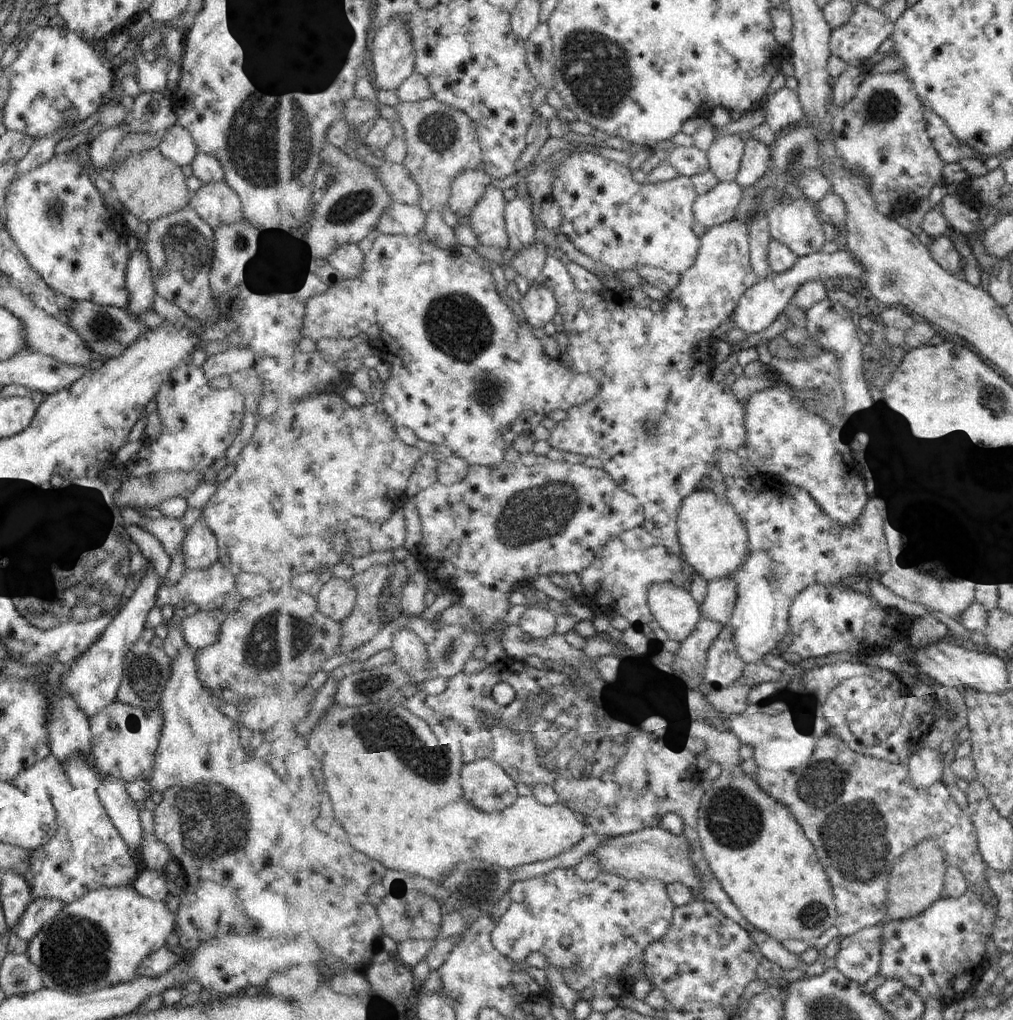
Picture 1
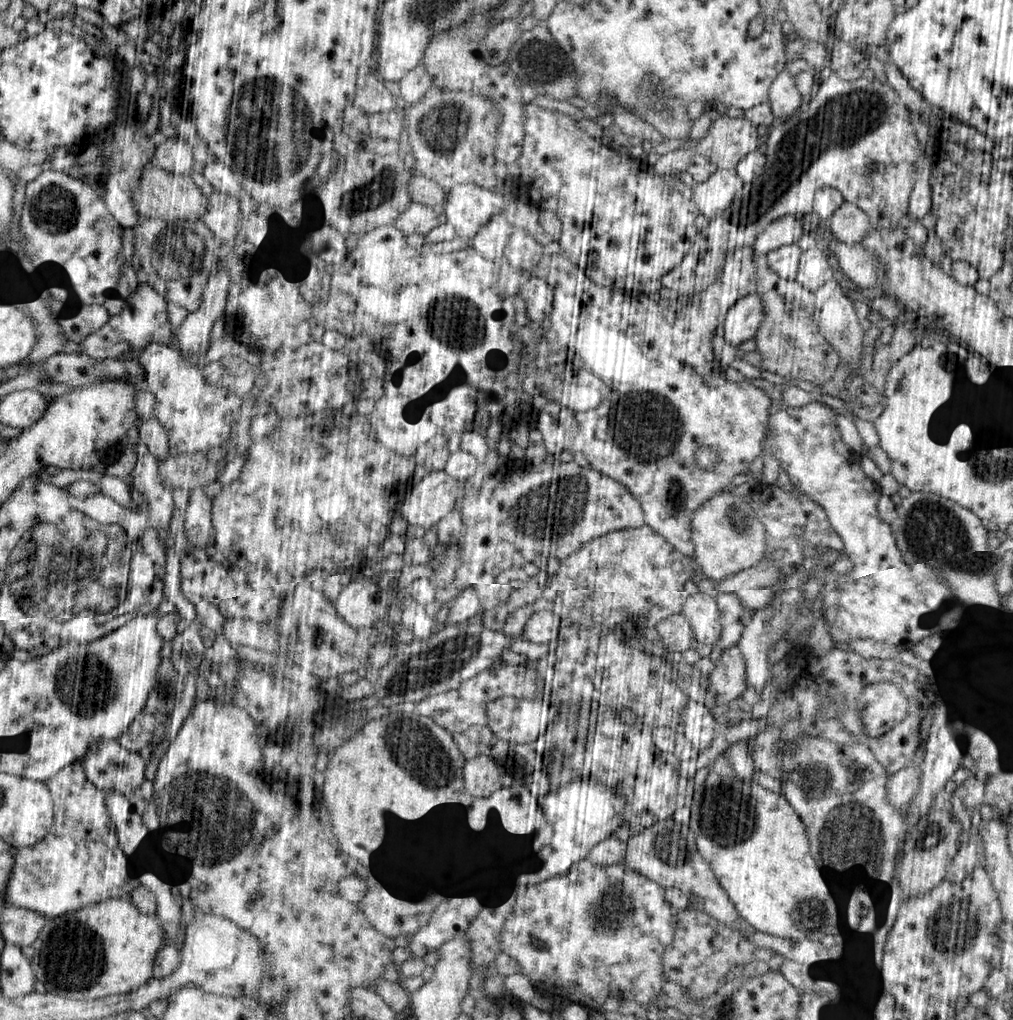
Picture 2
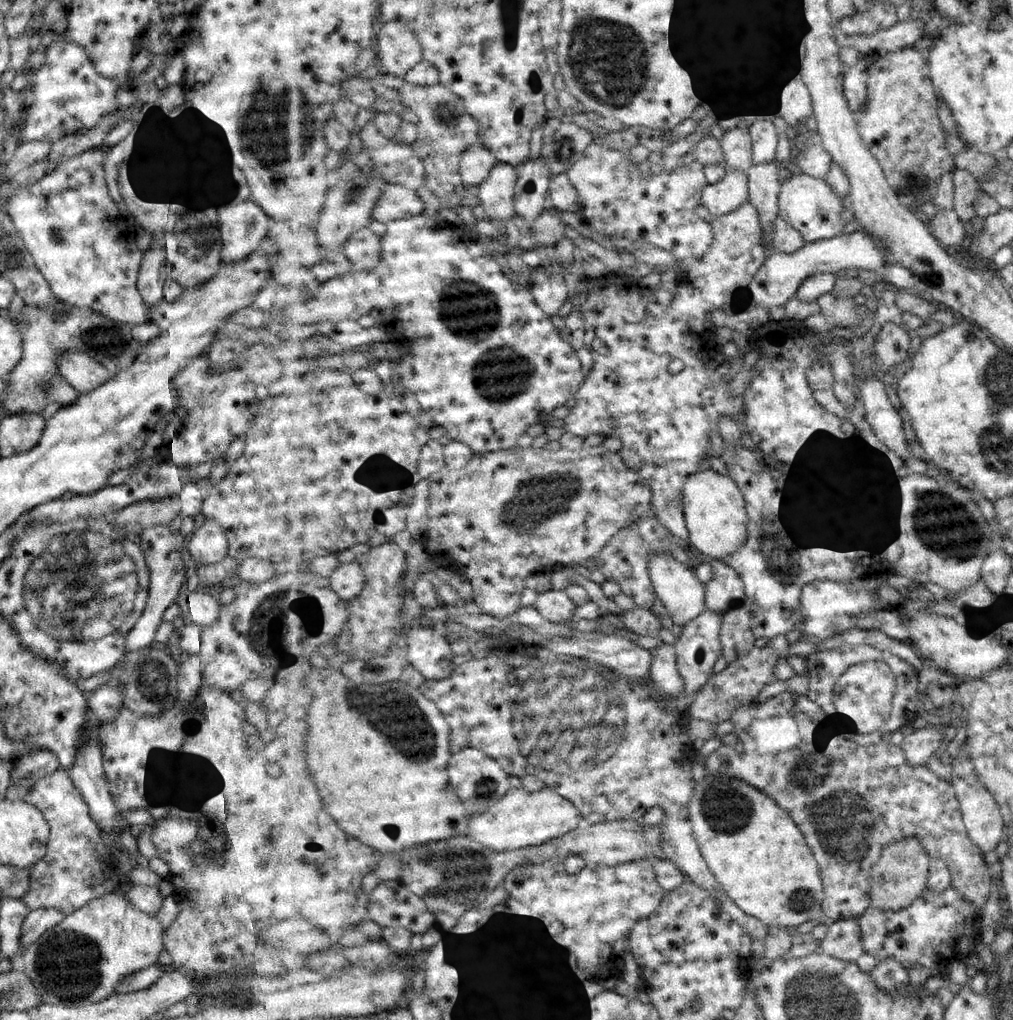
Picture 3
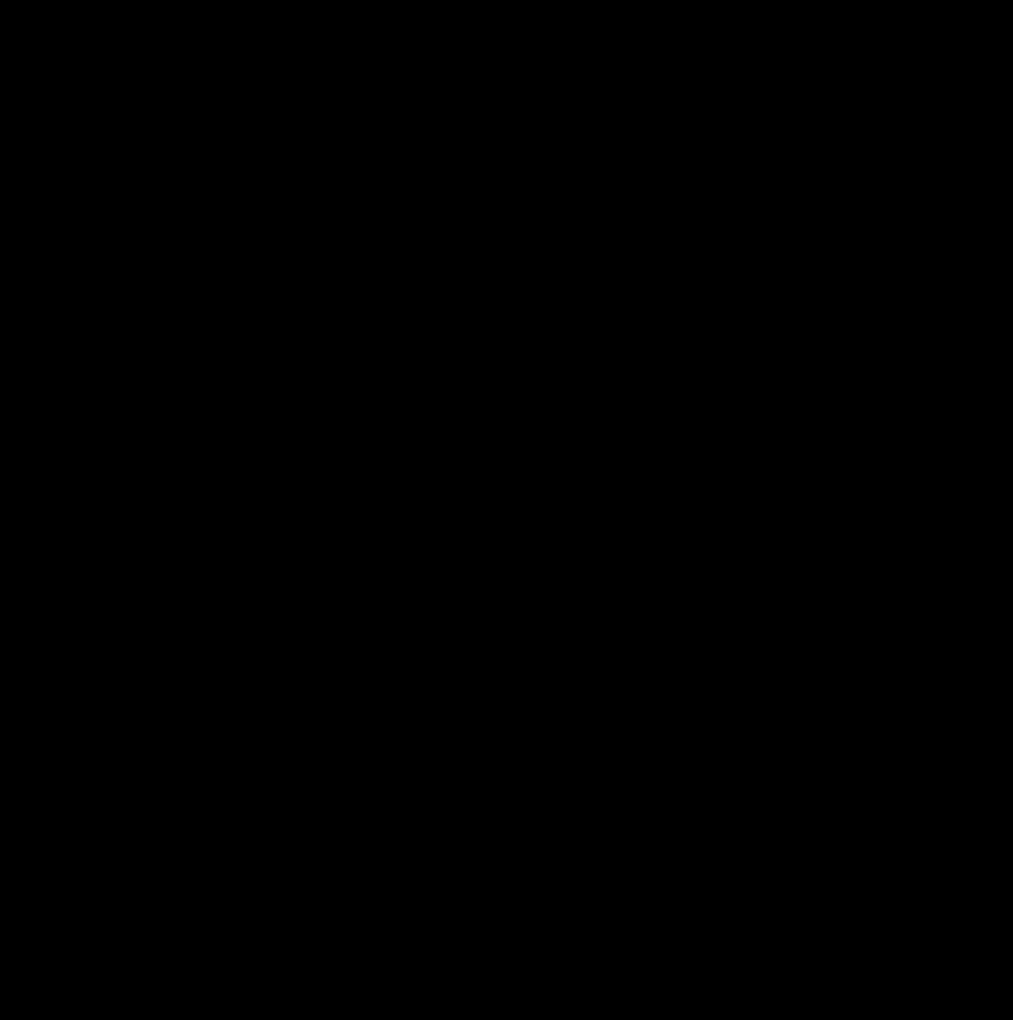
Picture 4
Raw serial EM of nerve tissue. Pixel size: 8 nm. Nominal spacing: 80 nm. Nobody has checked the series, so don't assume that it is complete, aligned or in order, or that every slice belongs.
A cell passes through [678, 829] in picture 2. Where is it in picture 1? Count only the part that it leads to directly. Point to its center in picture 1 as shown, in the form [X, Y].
[651, 854]

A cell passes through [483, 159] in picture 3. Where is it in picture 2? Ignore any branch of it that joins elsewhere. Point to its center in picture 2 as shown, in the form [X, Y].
[469, 208]

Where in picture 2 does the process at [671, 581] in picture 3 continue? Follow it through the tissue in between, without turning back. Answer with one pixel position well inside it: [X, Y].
[703, 612]

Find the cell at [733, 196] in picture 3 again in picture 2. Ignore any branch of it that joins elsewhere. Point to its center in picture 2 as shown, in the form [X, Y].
[716, 195]

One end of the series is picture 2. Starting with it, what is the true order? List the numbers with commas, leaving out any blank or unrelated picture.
2, 1, 3

